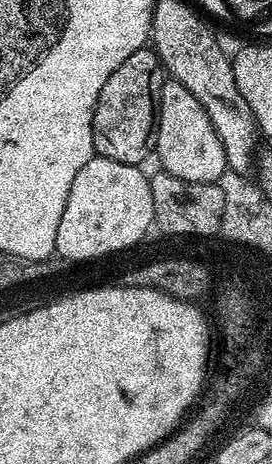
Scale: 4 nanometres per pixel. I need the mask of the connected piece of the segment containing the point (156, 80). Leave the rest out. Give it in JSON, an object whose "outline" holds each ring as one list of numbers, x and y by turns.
{"outline":[[144,47,133,51,101,87,93,111,93,143,100,157,108,157,117,163,142,166,147,156,152,156,155,130,159,127,161,91,165,70,154,48]]}

